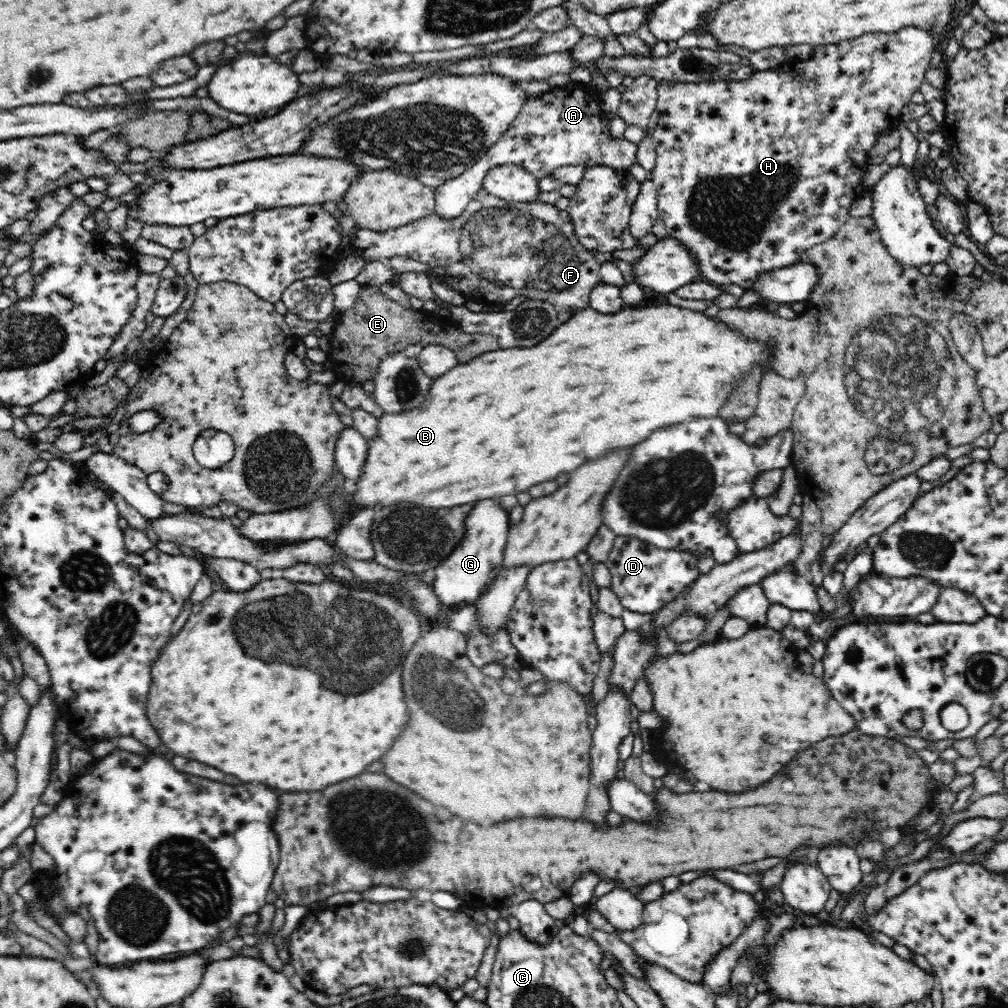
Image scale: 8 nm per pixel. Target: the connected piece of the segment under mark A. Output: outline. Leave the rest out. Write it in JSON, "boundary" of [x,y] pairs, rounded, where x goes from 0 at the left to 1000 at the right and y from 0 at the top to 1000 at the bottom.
{"boundary":[[[566,82],[548,86],[543,91],[526,96],[516,108],[512,119],[481,154],[460,173],[443,179],[432,188],[432,208],[438,217],[456,214],[471,192],[479,188],[479,177],[490,166],[509,163],[521,167],[532,177],[548,174],[558,165],[602,165],[619,168],[623,172],[632,162],[633,143],[605,134],[605,117],[596,108],[595,95],[584,86]]]}

